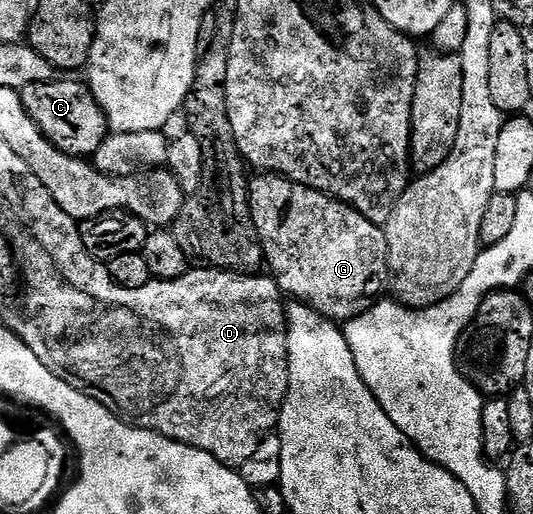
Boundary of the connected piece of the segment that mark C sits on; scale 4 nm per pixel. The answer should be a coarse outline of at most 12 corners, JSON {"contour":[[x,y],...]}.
{"contour":[[79,82],[29,84],[19,98],[61,152],[86,159],[109,137]]}

